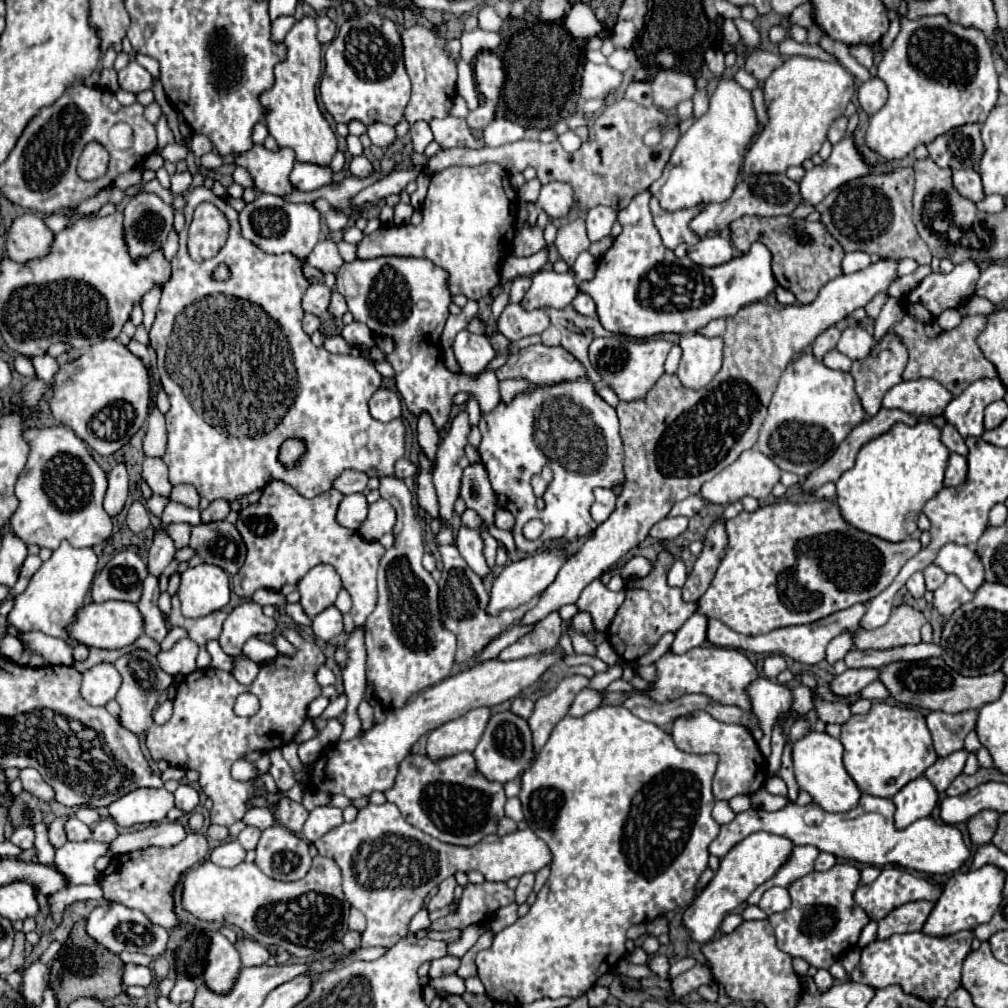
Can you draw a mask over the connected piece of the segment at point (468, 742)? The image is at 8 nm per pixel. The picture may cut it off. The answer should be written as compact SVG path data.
M490 706L474 708L464 716L450 720L428 734L426 752L432 760L452 756L458 752L472 752L482 738L482 732L490 720Z

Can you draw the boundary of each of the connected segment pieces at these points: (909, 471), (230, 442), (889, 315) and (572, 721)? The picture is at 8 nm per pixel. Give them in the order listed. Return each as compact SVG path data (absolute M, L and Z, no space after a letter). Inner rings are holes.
M920 420L916 426L894 424L886 434L864 444L856 456L854 468L844 472L836 482L836 504L840 506L842 518L854 528L894 544L910 538L910 534L918 528L918 516L924 504L942 490L948 454L948 448L940 442L940 428L930 420Z
M200 186L200 188L192 188L184 194L186 198L186 206L184 206L184 216L186 216L186 228L190 224L190 216L194 212L194 208L200 204L200 202L206 202L206 200L218 200L218 208L224 212L224 216L228 218L228 224L230 224L230 234L228 234L228 242L224 244L224 248L220 250L218 256L210 258L210 260L202 260L202 262L196 262L190 258L190 254L186 252L186 228L184 232L180 234L180 248L178 248L178 254L172 258L172 278L164 284L162 288L162 298L160 298L160 306L158 306L158 314L156 314L156 320L152 324L152 330L150 330L150 346L156 350L158 354L158 374L160 374L160 382L170 398L170 410L166 412L166 430L168 430L168 448L166 448L166 454L162 456L162 460L166 462L168 470L170 470L170 484L172 486L178 486L178 484L190 484L196 488L196 492L204 498L208 498L210 502L212 500L218 500L218 498L224 498L228 502L232 500L238 500L242 498L244 494L250 494L254 490L262 490L264 484L272 482L272 480L284 480L288 484L292 484L302 496L306 498L312 498L312 496L318 496L326 490L332 488L332 480L346 468L352 468L352 470L360 470L368 476L392 476L394 472L394 462L398 458L404 456L404 450L406 450L406 428L402 424L402 420L392 420L392 422L378 422L370 416L368 412L368 398L380 388L382 384L382 376L376 372L376 388L374 388L374 366L358 356L358 358L352 358L352 356L342 356L342 354L330 354L326 348L318 348L312 344L310 336L302 330L300 326L300 320L302 320L302 308L300 308L300 298L302 294L306 292L306 288L310 286L308 278L304 276L304 260L298 260L298 256L286 252L286 254L264 254L258 246L254 246L252 242L244 240L240 236L240 226L238 226L238 212L234 208L230 208L226 204L224 198L218 198L212 190ZM220 262L226 262L232 270L232 278L226 280L226 282L216 282L210 278L212 270L216 264ZM288 438L294 438L294 440L302 440L306 444L306 452L302 454L302 460L298 460L294 466L284 466L280 460L278 460L278 452L280 452L280 446L284 440Z
M888 296L880 316L876 318L876 330L874 330L874 338L880 340L888 328L892 328L896 322L900 322L906 314L906 308L904 308L904 302L900 298L892 298Z
M600 706L586 716L570 718L564 716L556 728L550 734L550 740L540 750L536 762L530 770L522 776L522 790L520 790L520 802L524 810L524 820L528 822L528 828L542 838L550 852L552 852L552 874L548 878L548 886L544 886L538 893L534 904L530 906L528 914L518 918L512 926L504 928L494 936L494 942L488 950L478 952L476 966L478 966L478 978L486 986L486 994L494 1002L506 1002L506 1004L530 1004L538 998L560 998L560 996L582 996L588 988L594 986L594 982L614 970L614 966L626 956L626 932L630 926L654 920L660 914L666 914L676 908L686 908L692 904L696 896L696 884L700 874L708 868L708 846L718 836L718 822L712 818L714 808L714 794L712 794L712 778L718 766L716 754L688 754L676 748L672 736L658 728L652 722L644 722L638 716L634 716L624 706Z

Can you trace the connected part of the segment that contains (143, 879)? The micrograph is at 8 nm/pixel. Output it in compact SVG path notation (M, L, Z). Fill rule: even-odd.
M190 832L180 844L170 848L158 848L148 846L138 852L126 854L126 856L114 856L108 864L108 868L98 874L98 884L104 890L104 900L108 902L120 902L128 908L142 910L150 922L164 926L166 930L174 930L180 920L174 912L174 888L180 880L180 876L198 864L208 852L208 842L204 834Z

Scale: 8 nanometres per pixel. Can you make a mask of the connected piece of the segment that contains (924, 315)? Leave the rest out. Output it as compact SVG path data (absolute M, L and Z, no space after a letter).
M964 260L956 264L948 274L926 276L910 294L910 304L922 304L926 310L908 310L922 322L932 322L940 312L948 308L958 308L964 300L974 294L974 286L980 276L980 266L976 260Z

